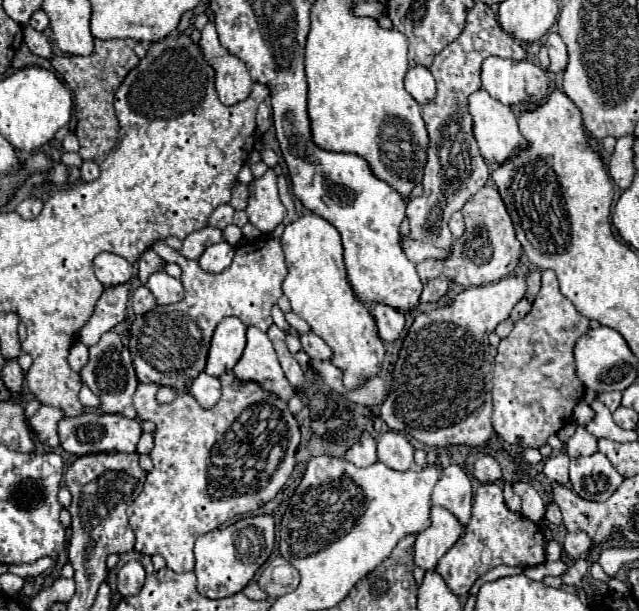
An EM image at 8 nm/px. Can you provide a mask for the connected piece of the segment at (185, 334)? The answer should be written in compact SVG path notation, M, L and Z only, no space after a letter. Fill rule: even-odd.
M266 237L258 243L244 243L238 247L234 261L218 275L202 271L194 261L184 259L178 251L170 249L164 241L152 243L152 249L168 263L178 263L182 269L184 299L174 305L156 305L142 317L136 317L130 329L130 353L140 383L168 385L178 391L188 391L192 381L204 371L208 347L216 325L222 317L236 315L244 325L254 325L268 331L272 325L270 309L282 295L282 281L288 273L284 253L278 239ZM158 319L158 323L156 323Z

